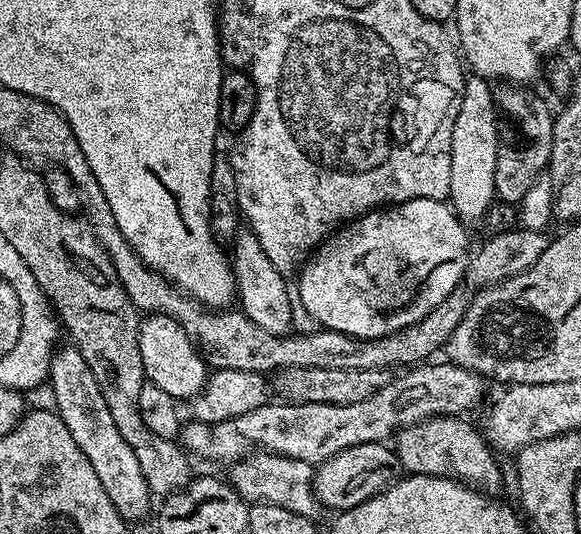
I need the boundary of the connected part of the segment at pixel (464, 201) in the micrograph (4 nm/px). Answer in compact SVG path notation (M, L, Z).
M466 77L459 116L455 116L455 132L451 132L451 188L448 201L454 214L465 224L479 221L497 198L495 170L503 147L497 135L499 111L493 102L493 92L494 87L486 79Z

